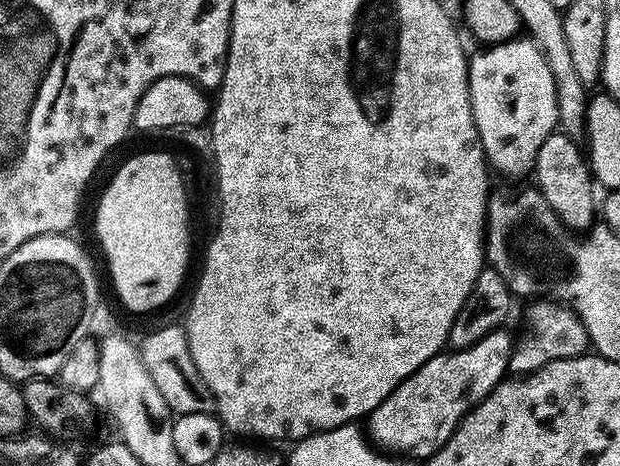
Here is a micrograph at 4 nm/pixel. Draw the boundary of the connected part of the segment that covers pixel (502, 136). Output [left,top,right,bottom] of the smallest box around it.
[468,39,558,177]

